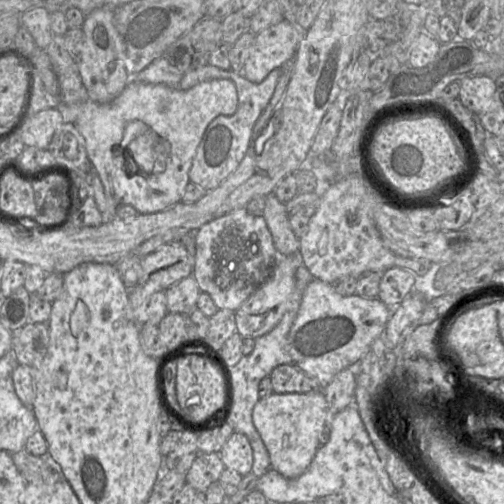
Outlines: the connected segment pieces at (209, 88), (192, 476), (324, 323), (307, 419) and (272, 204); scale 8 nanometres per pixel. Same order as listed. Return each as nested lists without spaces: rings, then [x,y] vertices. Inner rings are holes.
[[[226,78],[203,81],[188,90],[182,90],[178,86],[150,84],[131,80],[125,89],[109,103],[99,104],[89,99],[81,105],[67,106],[61,102],[57,108],[64,114],[65,122],[73,122],[83,136],[88,158],[104,186],[108,204],[106,219],[114,219],[117,217],[117,211],[124,205],[133,206],[139,214],[152,214],[161,212],[182,202],[185,189],[190,182],[189,172],[192,167],[193,159],[206,128],[216,117],[220,115],[233,115],[236,112],[238,108],[238,94],[234,82]]]
[[[199,453],[186,472],[186,483],[202,491],[219,480],[224,468],[219,453]]]
[[[312,279],[302,292],[295,320],[287,336],[287,352],[294,364],[308,376],[326,386],[342,370],[360,360],[375,339],[381,336],[393,309],[389,309],[378,298],[367,299],[359,295],[342,296],[331,284]]]
[[[321,392],[272,393],[256,403],[252,420],[268,451],[270,468],[286,478],[296,478],[310,466],[317,450],[319,437],[329,422],[330,413]]]
[[[274,194],[266,197],[263,217],[272,234],[279,256],[293,255],[299,252],[299,238],[293,232],[286,206]]]

